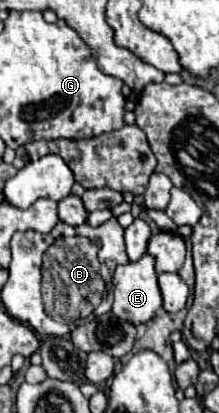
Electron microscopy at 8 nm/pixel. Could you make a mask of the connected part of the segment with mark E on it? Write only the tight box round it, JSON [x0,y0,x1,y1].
[112,254,162,324]

